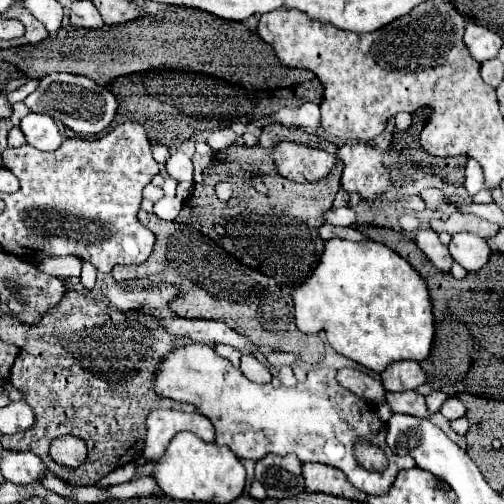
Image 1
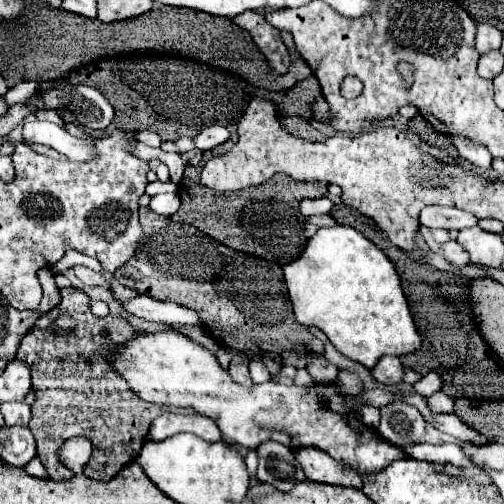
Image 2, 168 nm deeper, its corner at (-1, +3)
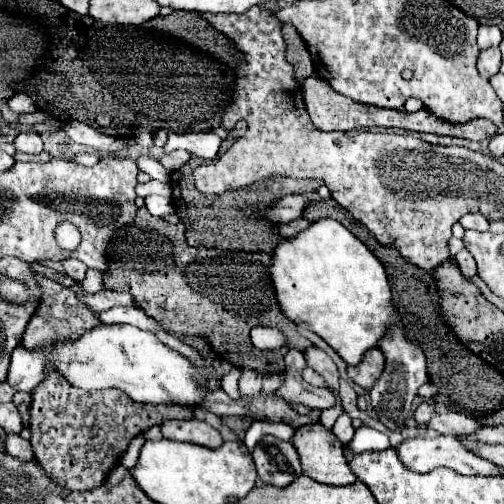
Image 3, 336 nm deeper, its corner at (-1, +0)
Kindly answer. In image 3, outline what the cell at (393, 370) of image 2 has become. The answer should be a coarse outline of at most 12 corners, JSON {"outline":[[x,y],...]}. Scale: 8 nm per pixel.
{"outline":[[367,350],[361,364],[347,366],[349,378],[369,390],[381,376],[385,356]]}

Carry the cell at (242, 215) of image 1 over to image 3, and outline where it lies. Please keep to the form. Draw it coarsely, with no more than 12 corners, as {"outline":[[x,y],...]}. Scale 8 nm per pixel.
{"outline":[[191,156],[171,172],[189,246],[267,252],[283,238],[257,222],[287,194],[321,180],[273,176],[221,196],[193,184]]}

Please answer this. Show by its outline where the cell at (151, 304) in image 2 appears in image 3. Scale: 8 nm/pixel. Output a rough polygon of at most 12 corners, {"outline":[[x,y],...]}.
{"outline":[[101,290],[77,294],[93,314],[135,304],[131,294]]}

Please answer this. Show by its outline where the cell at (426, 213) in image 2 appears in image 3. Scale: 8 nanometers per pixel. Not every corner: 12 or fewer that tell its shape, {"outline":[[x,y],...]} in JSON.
{"outline":[[465,214],[459,222],[463,228],[489,230],[489,220],[481,214]]}

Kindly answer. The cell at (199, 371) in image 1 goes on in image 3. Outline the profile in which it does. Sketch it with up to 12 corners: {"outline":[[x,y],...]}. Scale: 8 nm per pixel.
{"outline":[[101,324],[11,354],[31,392],[53,366],[81,390],[141,404],[205,398],[189,358],[155,334]]}

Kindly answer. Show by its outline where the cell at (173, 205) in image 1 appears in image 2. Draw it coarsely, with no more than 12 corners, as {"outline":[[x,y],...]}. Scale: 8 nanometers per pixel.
{"outline":[[161,193],[151,197],[149,207],[171,217],[179,209],[179,195]]}

